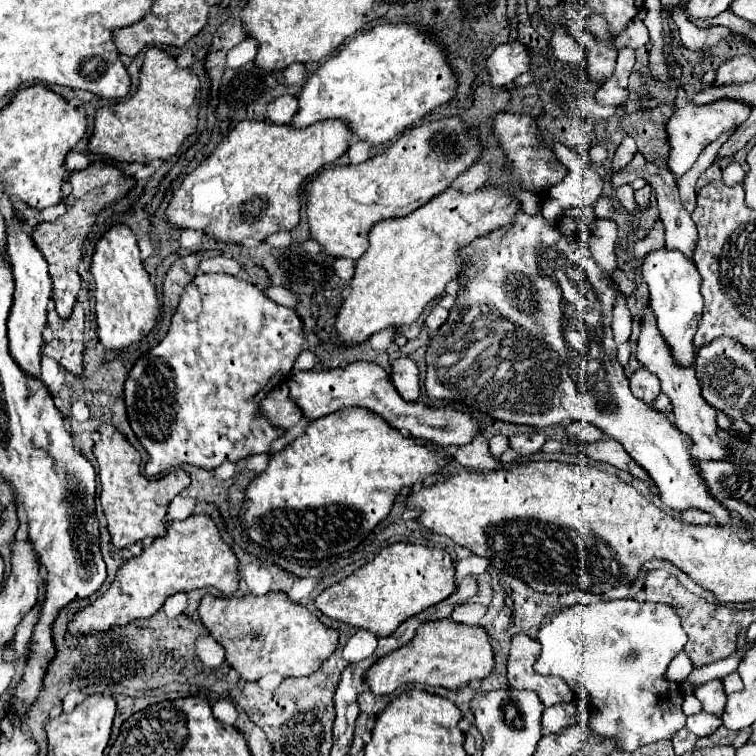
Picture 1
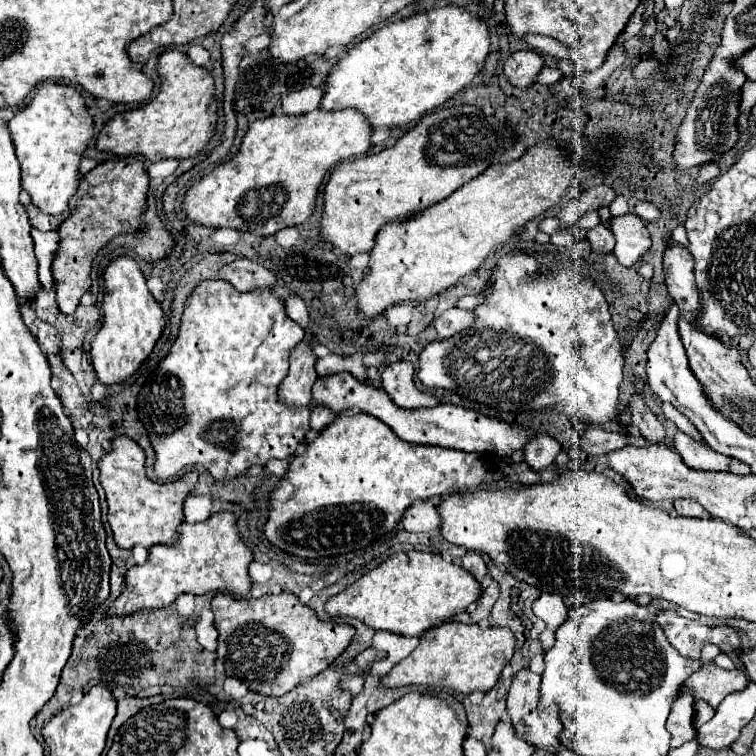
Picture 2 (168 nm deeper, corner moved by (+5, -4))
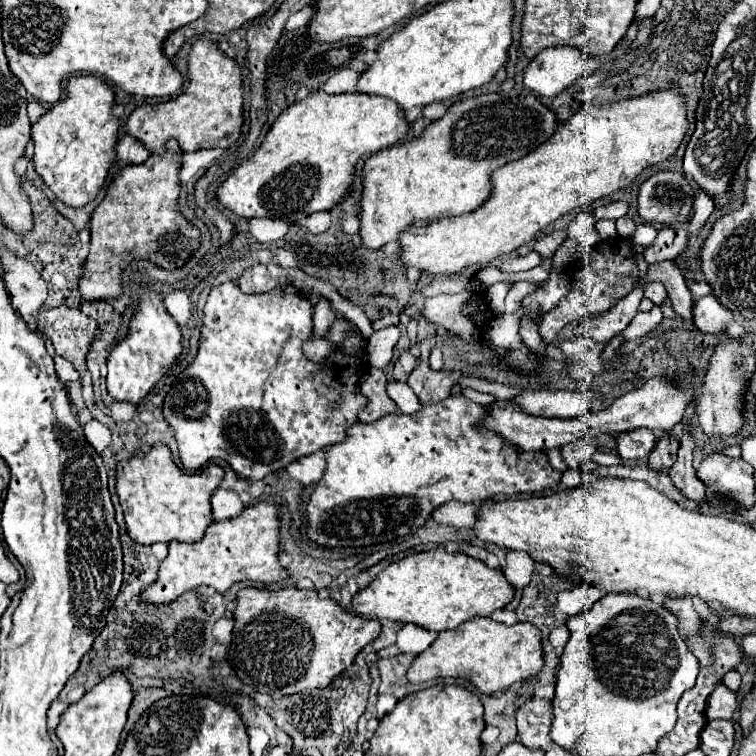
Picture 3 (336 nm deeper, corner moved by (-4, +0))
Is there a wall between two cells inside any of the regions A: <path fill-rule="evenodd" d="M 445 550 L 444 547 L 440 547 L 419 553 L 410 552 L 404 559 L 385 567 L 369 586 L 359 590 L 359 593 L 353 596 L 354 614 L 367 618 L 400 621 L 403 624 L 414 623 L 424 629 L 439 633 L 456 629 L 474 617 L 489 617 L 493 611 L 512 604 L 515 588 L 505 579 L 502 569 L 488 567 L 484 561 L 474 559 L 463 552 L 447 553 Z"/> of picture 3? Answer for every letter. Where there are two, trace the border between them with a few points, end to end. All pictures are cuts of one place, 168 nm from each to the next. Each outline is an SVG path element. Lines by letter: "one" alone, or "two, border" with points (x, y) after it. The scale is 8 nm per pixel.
A: one

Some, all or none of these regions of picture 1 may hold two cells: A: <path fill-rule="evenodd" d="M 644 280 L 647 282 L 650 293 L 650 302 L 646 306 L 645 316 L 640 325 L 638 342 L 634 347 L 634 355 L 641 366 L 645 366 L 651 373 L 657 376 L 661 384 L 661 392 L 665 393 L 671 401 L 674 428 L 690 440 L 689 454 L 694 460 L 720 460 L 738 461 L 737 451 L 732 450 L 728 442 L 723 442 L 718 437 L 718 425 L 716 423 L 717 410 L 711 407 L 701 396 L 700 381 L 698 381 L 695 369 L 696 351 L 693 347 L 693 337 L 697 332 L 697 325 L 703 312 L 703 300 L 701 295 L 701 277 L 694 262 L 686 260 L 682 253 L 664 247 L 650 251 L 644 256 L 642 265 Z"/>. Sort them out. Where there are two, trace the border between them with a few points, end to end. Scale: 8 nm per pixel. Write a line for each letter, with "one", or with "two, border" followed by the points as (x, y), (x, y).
A: two, border (649, 305), (656, 328), (672, 358), (681, 366), (694, 364)

